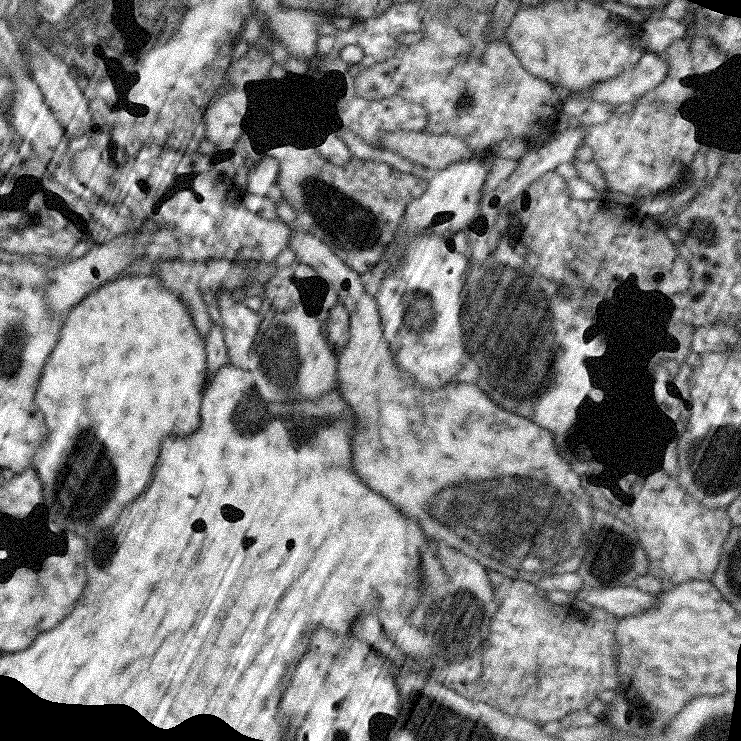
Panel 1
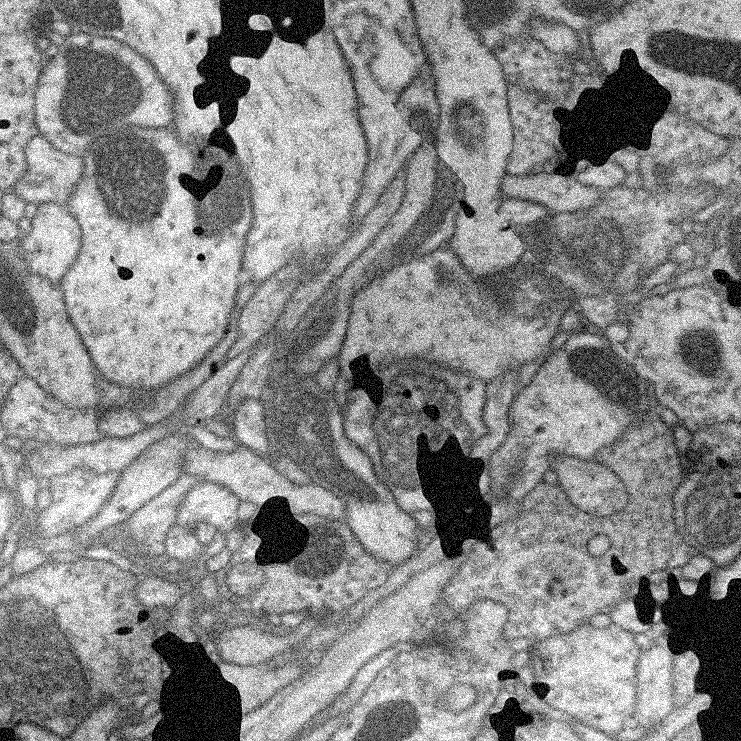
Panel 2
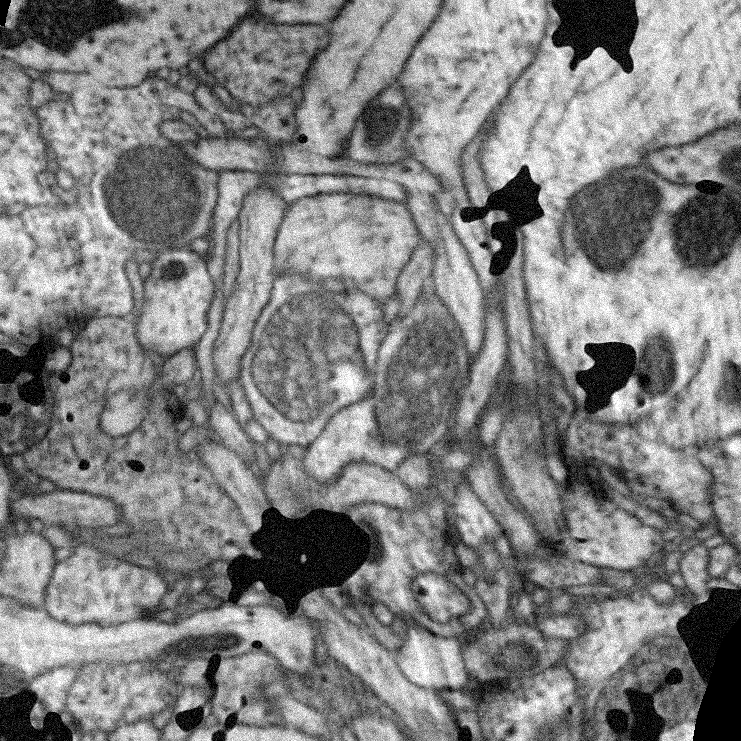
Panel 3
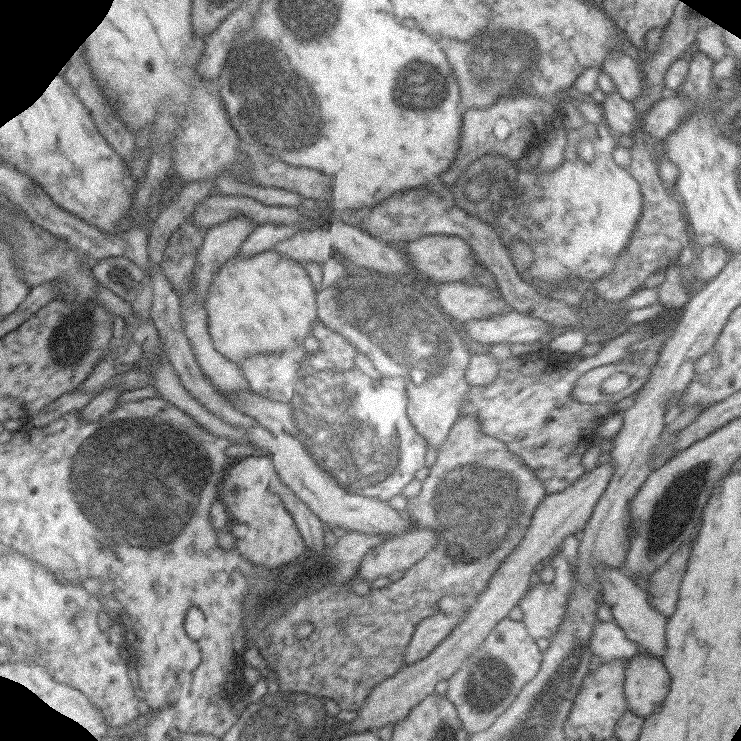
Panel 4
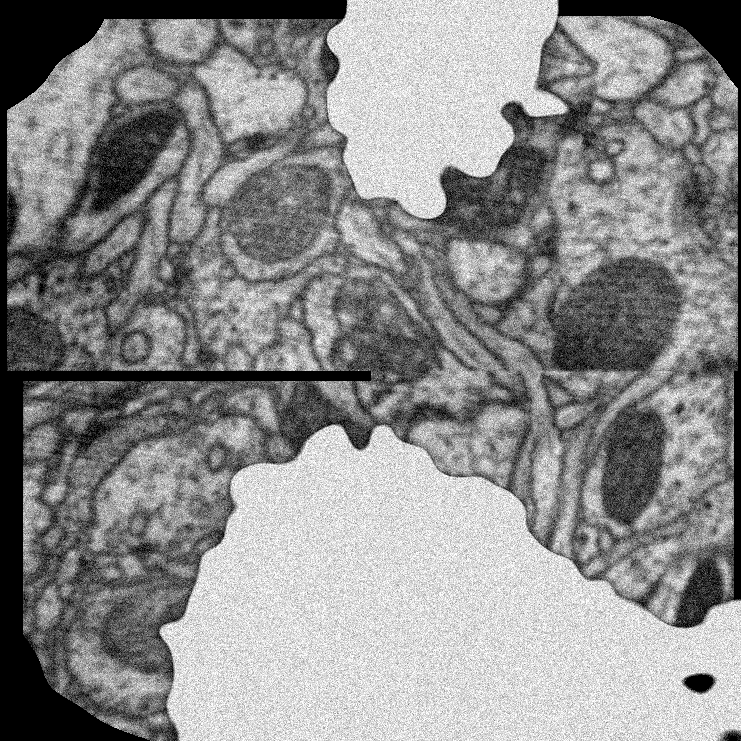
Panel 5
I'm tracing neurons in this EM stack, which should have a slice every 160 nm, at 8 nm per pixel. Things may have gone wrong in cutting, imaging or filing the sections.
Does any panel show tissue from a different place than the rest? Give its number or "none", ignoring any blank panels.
none

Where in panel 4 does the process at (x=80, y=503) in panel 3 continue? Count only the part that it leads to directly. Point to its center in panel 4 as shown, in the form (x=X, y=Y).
(x=431, y=632)

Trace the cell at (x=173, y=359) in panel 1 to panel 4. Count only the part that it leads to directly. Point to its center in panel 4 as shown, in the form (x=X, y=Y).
(x=345, y=72)

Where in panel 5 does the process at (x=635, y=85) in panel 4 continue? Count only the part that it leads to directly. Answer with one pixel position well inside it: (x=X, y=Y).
(x=49, y=610)

